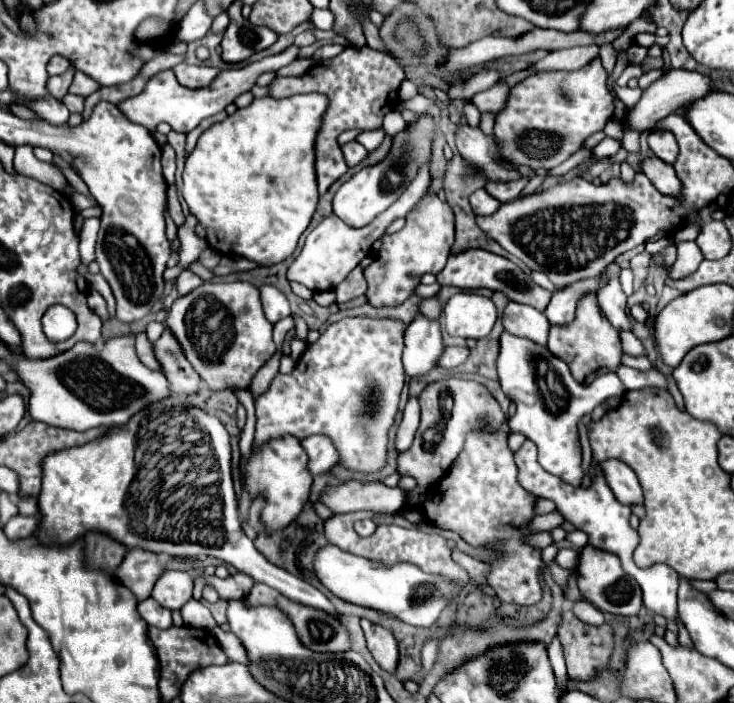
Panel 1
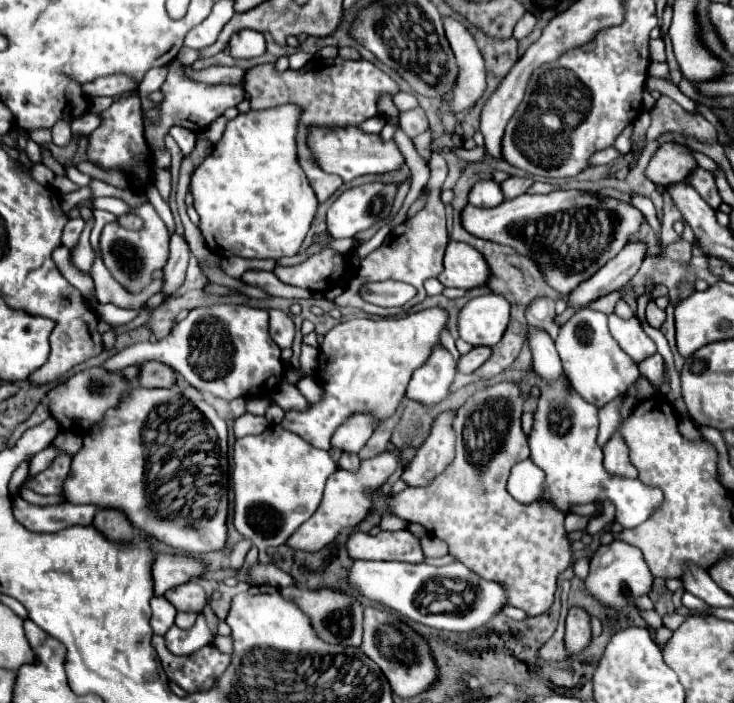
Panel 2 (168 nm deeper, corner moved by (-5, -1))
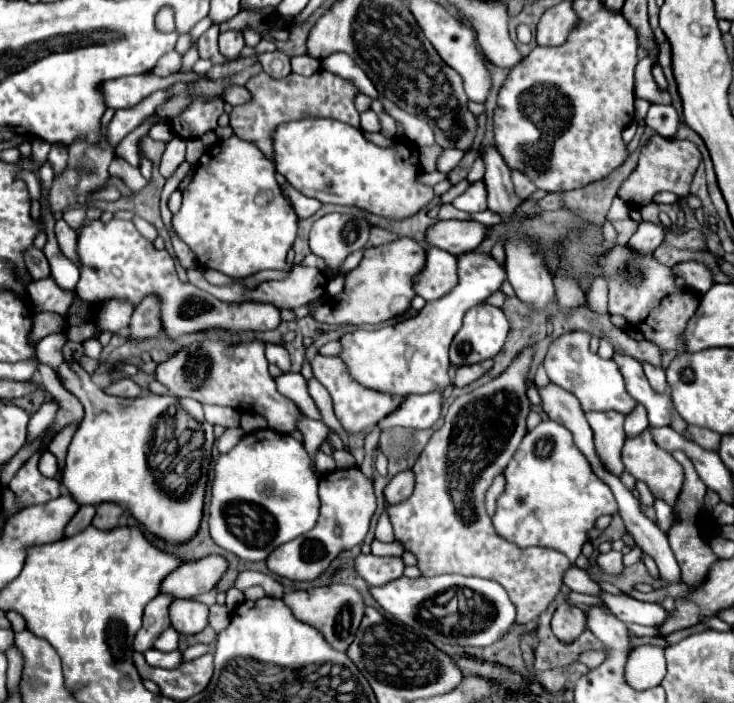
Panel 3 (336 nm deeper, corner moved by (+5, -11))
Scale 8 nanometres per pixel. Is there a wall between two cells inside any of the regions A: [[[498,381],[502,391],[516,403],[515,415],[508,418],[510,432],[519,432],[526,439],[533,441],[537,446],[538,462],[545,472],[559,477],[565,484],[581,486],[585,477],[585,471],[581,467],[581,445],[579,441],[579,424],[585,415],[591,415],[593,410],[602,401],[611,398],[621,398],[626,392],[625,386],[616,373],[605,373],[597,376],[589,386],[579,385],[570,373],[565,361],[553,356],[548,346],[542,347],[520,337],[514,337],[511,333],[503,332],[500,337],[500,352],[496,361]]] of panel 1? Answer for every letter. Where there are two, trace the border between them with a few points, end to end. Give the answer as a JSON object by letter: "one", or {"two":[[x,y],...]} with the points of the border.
{"A":"one"}

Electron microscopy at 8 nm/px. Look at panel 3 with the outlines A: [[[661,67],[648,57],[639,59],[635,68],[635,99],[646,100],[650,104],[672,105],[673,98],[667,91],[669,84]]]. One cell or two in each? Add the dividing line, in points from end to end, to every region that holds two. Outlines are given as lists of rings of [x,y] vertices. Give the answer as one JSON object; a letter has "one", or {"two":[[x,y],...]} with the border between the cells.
{"A":{"two":[[654,61],[651,64],[651,75],[655,83],[663,91],[666,91]]}}

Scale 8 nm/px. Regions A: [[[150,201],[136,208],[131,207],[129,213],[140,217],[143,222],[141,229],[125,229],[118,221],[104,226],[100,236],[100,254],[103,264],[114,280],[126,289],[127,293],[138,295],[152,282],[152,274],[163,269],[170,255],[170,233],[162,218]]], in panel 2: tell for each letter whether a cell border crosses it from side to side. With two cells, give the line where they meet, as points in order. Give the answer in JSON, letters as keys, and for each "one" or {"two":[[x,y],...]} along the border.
{"A":"one"}

